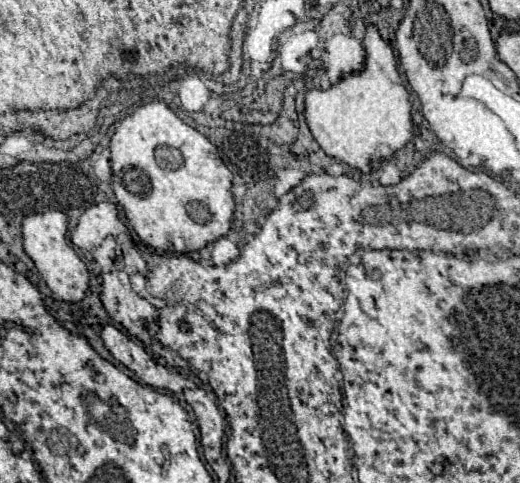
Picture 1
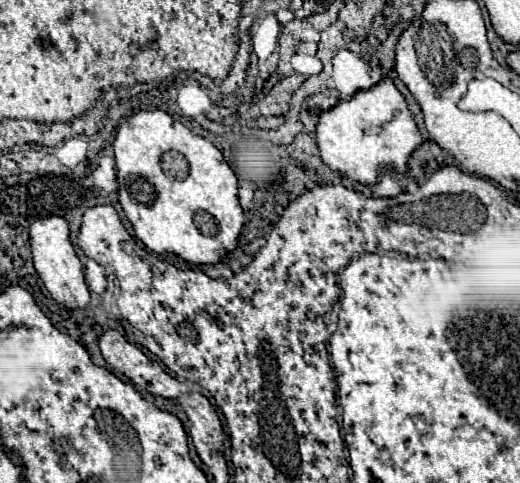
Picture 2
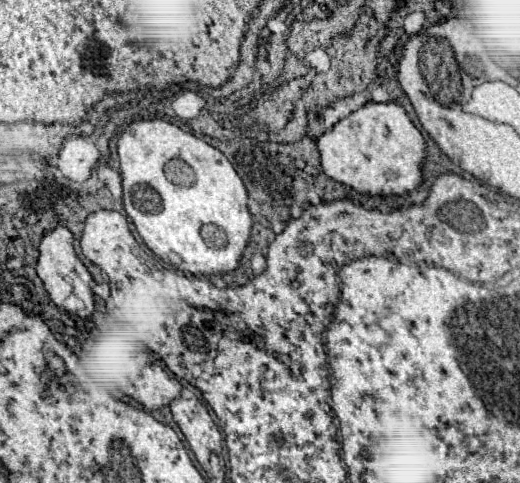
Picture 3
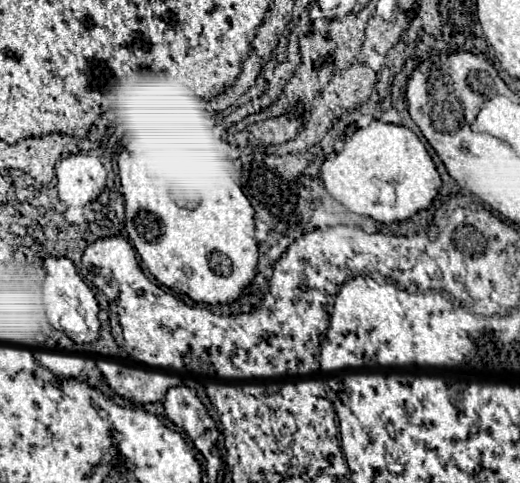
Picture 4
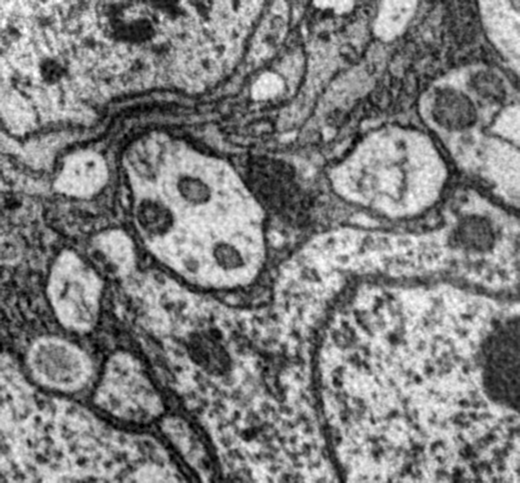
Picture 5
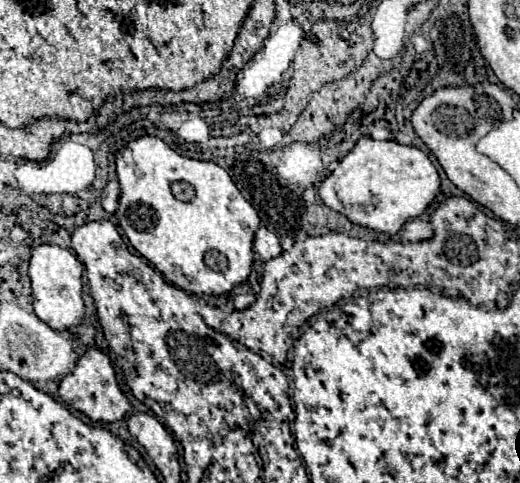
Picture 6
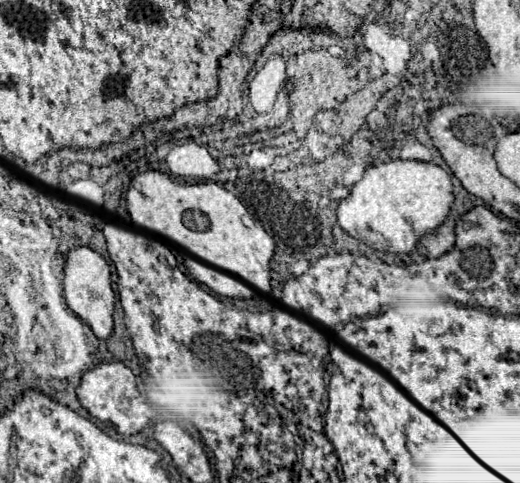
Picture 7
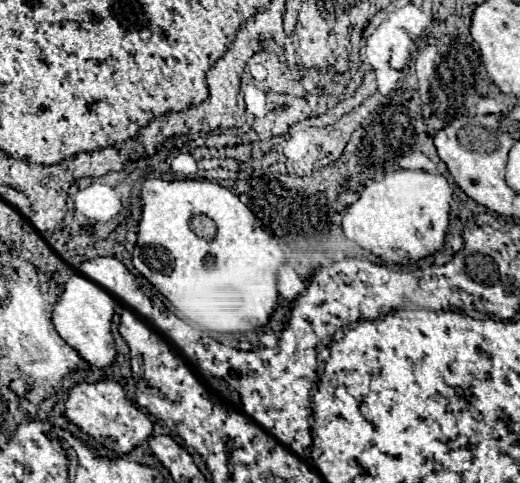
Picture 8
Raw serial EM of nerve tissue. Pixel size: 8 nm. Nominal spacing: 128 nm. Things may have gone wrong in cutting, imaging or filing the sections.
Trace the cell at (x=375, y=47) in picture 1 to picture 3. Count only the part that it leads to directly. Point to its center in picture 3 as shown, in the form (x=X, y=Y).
(x=377, y=151)

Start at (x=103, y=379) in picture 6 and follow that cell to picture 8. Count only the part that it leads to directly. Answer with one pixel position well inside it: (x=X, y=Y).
(x=101, y=410)

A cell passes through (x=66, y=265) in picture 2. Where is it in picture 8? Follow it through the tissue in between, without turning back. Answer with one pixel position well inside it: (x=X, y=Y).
(x=84, y=315)

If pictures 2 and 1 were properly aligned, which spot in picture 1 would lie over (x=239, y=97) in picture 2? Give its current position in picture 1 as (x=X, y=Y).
(x=239, y=97)

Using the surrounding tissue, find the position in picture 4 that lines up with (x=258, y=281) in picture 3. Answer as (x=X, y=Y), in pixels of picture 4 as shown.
(x=256, y=296)

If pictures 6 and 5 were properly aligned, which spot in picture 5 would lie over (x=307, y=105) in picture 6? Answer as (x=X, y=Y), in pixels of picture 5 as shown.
(x=319, y=106)

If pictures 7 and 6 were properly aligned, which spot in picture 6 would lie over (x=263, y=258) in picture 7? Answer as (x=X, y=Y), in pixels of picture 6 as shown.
(x=253, y=242)

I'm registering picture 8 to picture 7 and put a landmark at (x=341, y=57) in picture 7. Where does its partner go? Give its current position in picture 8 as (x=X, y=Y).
(x=334, y=62)

